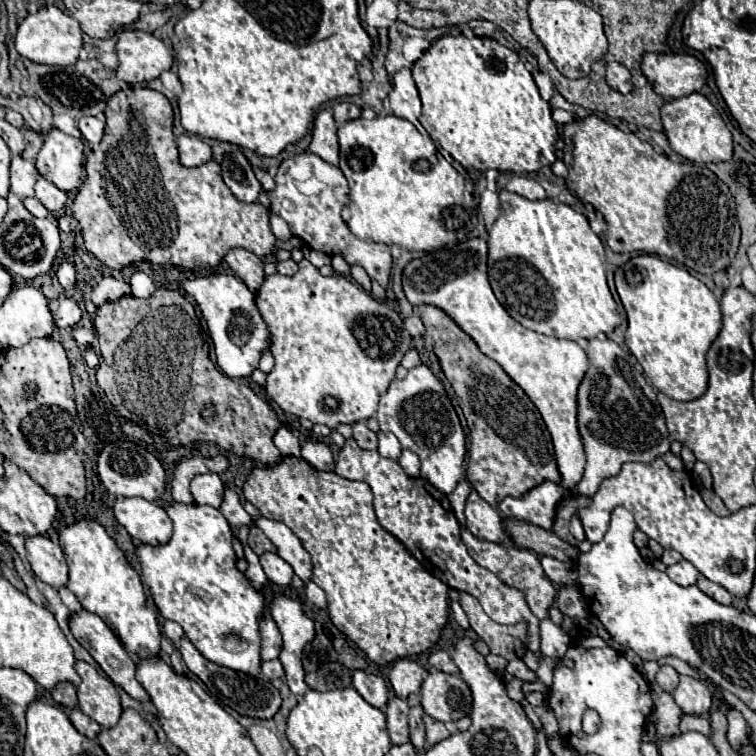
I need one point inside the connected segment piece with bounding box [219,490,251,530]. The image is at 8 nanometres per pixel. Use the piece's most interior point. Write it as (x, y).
(232, 509)

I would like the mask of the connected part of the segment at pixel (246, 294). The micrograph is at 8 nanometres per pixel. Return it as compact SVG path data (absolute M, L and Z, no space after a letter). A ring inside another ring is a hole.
M214 273L185 282L185 292L191 294L209 326L215 344L217 364L229 378L247 378L259 364L261 352L269 348L267 326L255 306L255 296L247 290L245 282L233 274Z

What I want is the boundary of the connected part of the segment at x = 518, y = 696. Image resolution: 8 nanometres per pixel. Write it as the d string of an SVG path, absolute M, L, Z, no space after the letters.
M513 678L511 682L505 684L505 688L507 688L507 696L509 696L511 700L515 700L515 702L521 702L521 700L523 700L523 694L521 694L521 680Z

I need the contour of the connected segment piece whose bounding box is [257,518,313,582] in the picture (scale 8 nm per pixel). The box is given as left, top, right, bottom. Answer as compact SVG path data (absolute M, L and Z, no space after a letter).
M259 518L257 526L265 532L265 536L275 544L277 554L291 564L291 568L295 570L295 574L303 580L309 582L311 580L311 556L307 554L307 550L303 548L301 540L283 524L277 520L267 520L267 518Z

